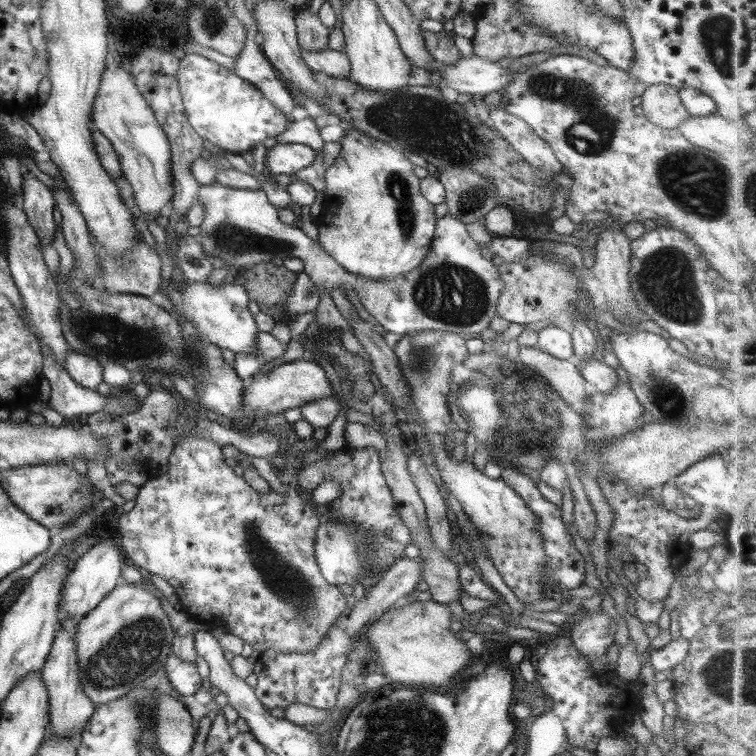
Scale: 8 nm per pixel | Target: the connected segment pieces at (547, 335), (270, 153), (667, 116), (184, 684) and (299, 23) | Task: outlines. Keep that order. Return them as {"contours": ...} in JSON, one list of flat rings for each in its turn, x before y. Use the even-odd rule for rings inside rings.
{"contours":[[[547,325,537,333,534,348,558,360,572,359,572,340,570,333,563,328]],[[279,144,273,145,265,152,264,166,272,177,276,174,293,174,295,171,308,166,315,157,315,151,302,144]],[[649,85,641,92,644,117,659,128,675,129,689,113,681,104,678,89,667,85]],[[170,652,162,668,171,686,180,695,191,696,202,688,201,678,196,671,195,664,183,661]],[[307,9,299,11,294,16,294,26,300,48,311,52,327,48,327,36,330,30,321,25,317,15,311,14]]]}

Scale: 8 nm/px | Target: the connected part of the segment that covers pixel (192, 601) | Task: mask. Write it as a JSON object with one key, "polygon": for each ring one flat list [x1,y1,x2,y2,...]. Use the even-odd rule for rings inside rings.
{"polygon":[[186,432,186,436,173,447,171,454,167,456,167,472,157,476,153,480,147,480,138,488,137,498,134,500,134,508,123,513,117,521,118,546,126,561,137,567,142,573,155,574,169,583,174,588,177,600,182,609,190,618,199,623,204,623,210,628,223,628,224,633,237,636,243,643,249,644,252,650,260,655,265,650,275,650,279,654,287,652,309,652,319,645,330,632,331,624,337,620,337,616,343,612,345,606,344,595,323,579,313,555,313,544,316,536,316,528,319,524,314,504,307,498,302,498,300,490,296,488,284,488,285,496,269,490,267,494,258,494,248,486,241,477,233,473,233,469,227,467,221,455,221,447,217,443,208,440,202,434]]}

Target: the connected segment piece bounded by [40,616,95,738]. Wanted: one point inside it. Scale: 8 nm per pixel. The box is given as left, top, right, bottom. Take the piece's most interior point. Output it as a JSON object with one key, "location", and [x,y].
{"location":[69,709]}

